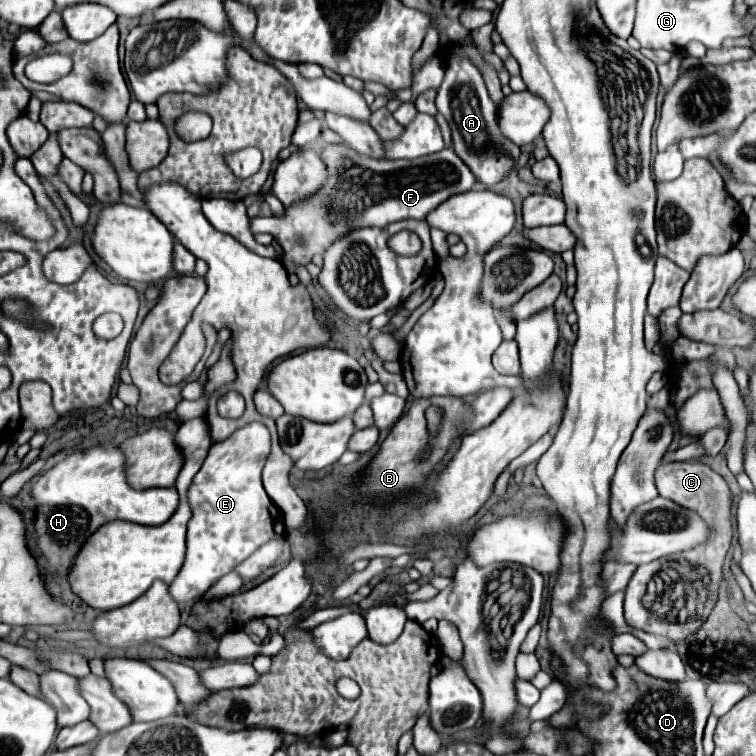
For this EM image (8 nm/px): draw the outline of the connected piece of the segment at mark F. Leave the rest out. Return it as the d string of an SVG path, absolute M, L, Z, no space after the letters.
M339 142L323 146L321 160L327 164L327 180L315 196L285 208L283 216L251 220L253 232L269 232L281 244L283 264L291 274L295 264L309 264L315 254L323 254L351 228L383 228L407 218L423 220L443 200L467 192L475 184L473 172L449 148L415 160L373 160Z

